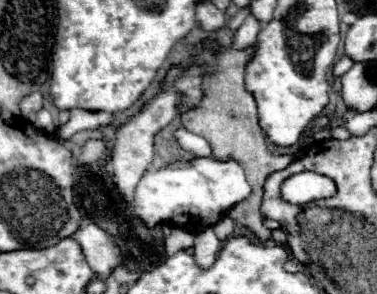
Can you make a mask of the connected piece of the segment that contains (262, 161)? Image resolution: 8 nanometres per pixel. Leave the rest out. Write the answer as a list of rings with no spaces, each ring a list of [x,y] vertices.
[[[206,39],[202,41],[202,45],[210,51],[216,51],[218,67],[216,71],[208,71],[202,75],[204,97],[194,109],[184,111],[180,115],[180,121],[188,131],[208,139],[216,159],[234,159],[236,163],[242,163],[242,169],[246,171],[246,179],[252,187],[252,193],[250,193],[250,199],[244,199],[242,203],[238,203],[238,207],[232,207],[228,215],[234,219],[234,223],[248,227],[262,243],[266,243],[270,239],[270,229],[264,227],[264,217],[260,215],[262,185],[272,171],[286,169],[294,161],[294,155],[276,157],[268,151],[266,133],[258,125],[256,101],[244,87],[244,71],[246,71],[246,63],[250,63],[250,59],[254,57],[254,45],[246,49],[222,49],[216,39]]]

